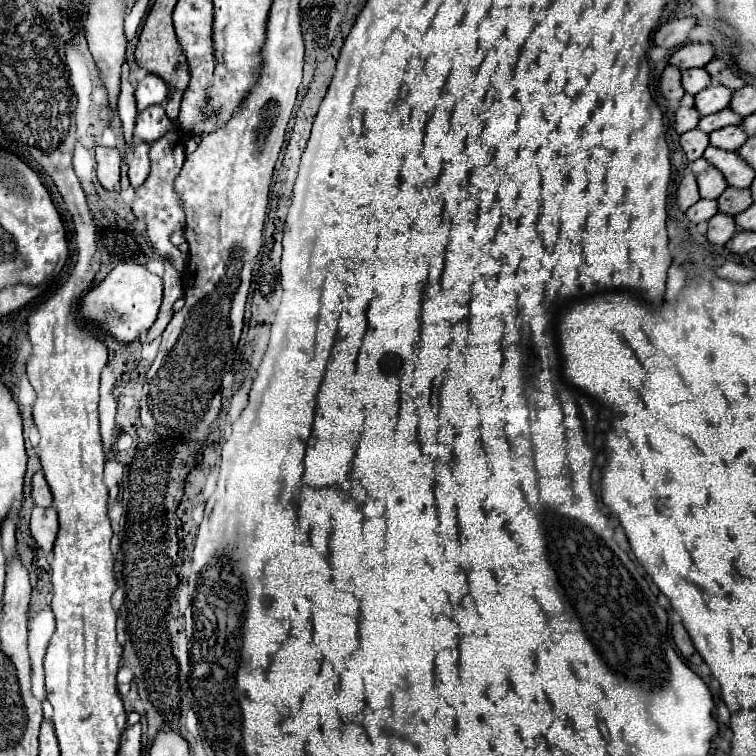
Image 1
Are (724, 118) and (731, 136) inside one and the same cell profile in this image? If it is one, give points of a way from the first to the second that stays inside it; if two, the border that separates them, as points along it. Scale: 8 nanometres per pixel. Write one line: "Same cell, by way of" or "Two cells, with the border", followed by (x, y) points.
Two cells, with the border (709, 134), (712, 133), (712, 131), (717, 131), (723, 129), (724, 127), (741, 125)

